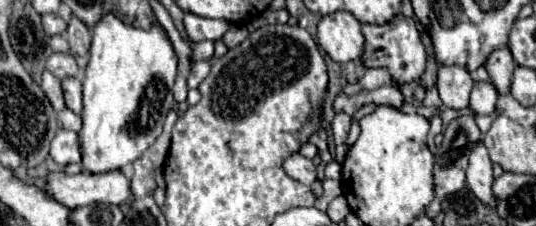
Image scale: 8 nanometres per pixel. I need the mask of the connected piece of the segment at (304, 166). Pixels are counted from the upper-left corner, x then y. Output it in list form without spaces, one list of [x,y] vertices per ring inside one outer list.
[[[301,154],[289,156],[289,158],[285,160],[283,168],[285,168],[285,172],[287,172],[293,180],[297,180],[297,182],[301,182],[301,184],[311,186],[311,184],[317,180],[315,164],[313,164],[311,160],[307,160],[305,156],[301,156]]]

